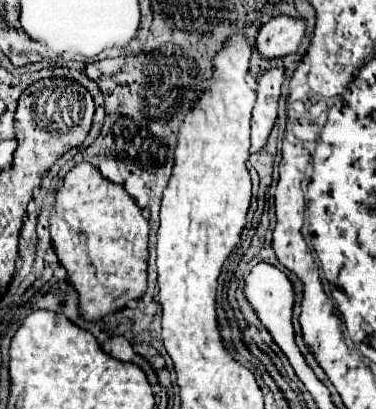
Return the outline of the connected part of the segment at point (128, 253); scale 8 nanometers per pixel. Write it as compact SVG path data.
M80 162L76 164L66 176L64 176L64 182L62 182L62 188L56 190L56 214L50 216L48 220L50 224L50 236L52 236L52 246L54 246L54 252L58 256L58 262L66 268L68 272L68 278L66 282L74 288L74 292L78 294L78 308L80 308L80 316L88 322L94 322L94 320L100 320L102 316L110 314L110 312L116 312L120 308L124 308L130 300L138 300L144 292L146 292L146 262L148 262L148 220L142 216L142 210L136 206L134 198L128 196L128 192L124 190L124 186L118 186L118 184L112 184L108 182L98 168L94 168L90 162Z

